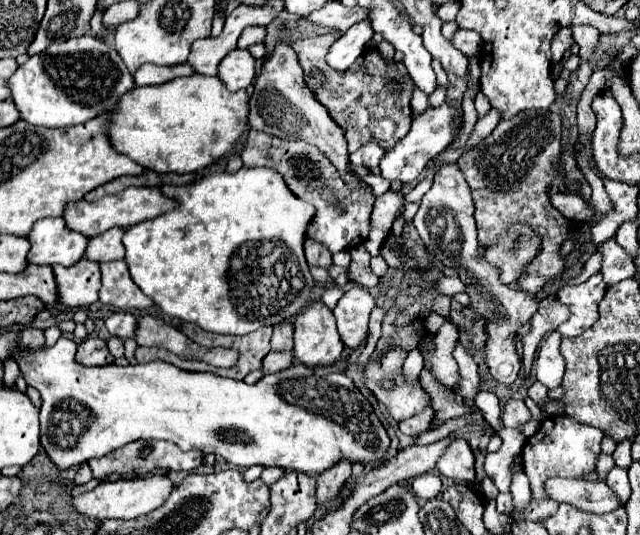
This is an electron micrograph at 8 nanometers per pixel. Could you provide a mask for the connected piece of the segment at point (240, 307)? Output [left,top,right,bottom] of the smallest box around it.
[124,168,314,334]

